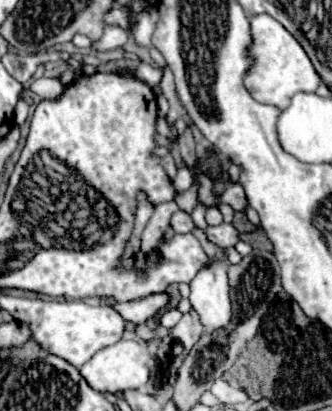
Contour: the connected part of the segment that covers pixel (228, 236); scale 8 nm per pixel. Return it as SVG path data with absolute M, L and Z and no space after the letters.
M222 223L218 227L208 227L206 229L206 235L210 241L214 241L216 245L228 249L232 245L236 245L240 241L240 233L234 225L228 225L228 223Z

